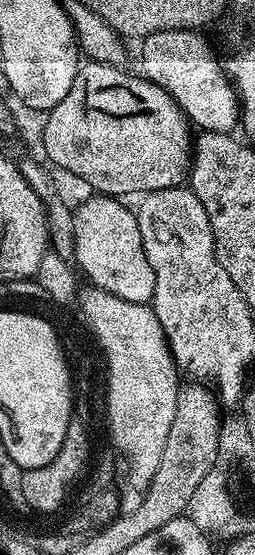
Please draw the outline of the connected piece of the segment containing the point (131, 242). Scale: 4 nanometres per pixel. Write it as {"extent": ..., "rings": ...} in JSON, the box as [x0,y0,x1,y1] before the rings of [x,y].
{"extent":[73,195,154,305],"rings":[[[93,195],[88,201],[81,202],[75,210],[73,227],[78,269],[92,280],[89,282],[95,288],[110,291],[110,295],[118,295],[118,299],[126,299],[130,303],[148,305],[154,295],[154,267],[150,267],[150,259],[146,259],[146,251],[142,247],[142,231],[138,231],[136,214],[124,204],[123,200],[115,197]]]}

